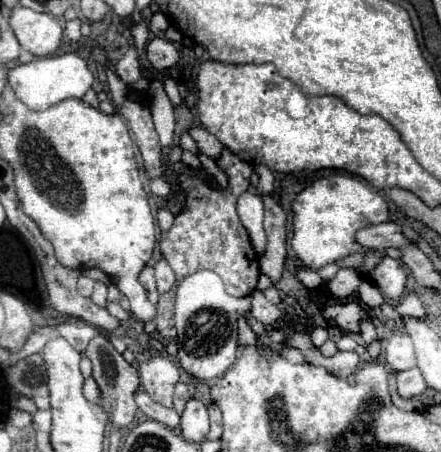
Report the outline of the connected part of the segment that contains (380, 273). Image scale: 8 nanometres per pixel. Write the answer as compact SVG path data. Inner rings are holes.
M383 256L379 264L375 264L369 274L365 274L365 278L379 286L379 290L383 290L385 296L395 302L401 300L407 290L407 266L391 256Z

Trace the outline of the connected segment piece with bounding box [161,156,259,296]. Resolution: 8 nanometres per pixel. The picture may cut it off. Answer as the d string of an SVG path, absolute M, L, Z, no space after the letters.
M235 156L235 172L231 172L229 186L223 192L217 192L203 180L181 176L181 186L187 192L187 206L175 218L171 230L161 236L161 254L173 268L177 280L207 268L221 276L231 296L249 296L255 290L259 278L259 256L249 242L247 230L239 222L237 210L233 210L237 198L249 188L251 172L253 168Z

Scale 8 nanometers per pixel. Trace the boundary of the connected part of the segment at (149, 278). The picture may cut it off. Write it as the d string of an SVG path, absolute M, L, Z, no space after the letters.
M145 266L143 270L141 270L141 274L139 274L139 282L145 286L145 290L147 290L147 296L149 296L149 300L153 302L153 304L157 304L157 300L159 300L159 292L157 292L157 288L155 288L155 278L153 278L153 266Z

